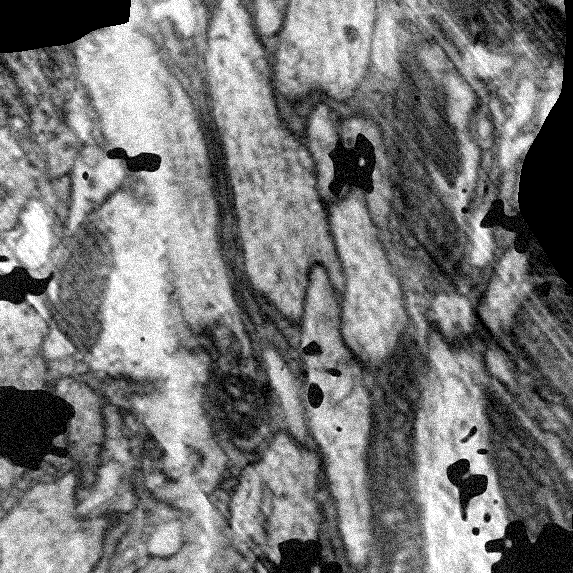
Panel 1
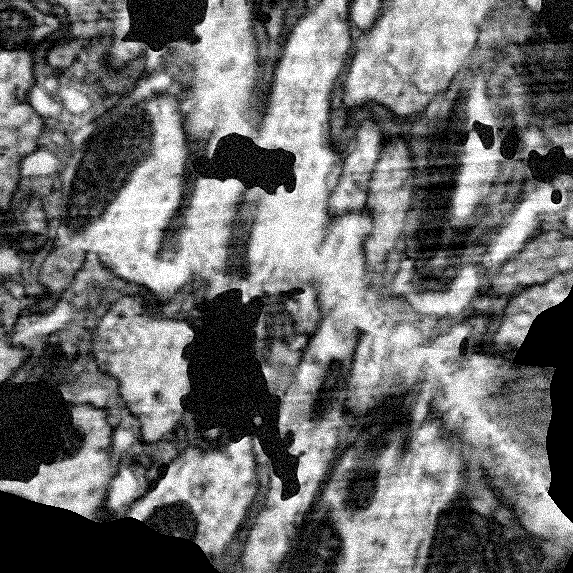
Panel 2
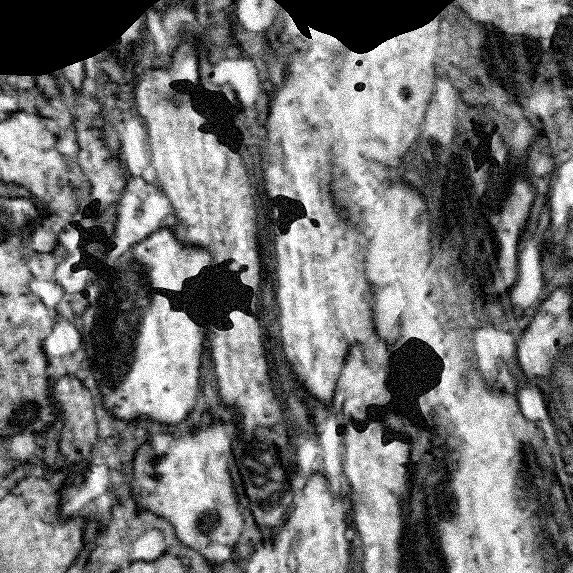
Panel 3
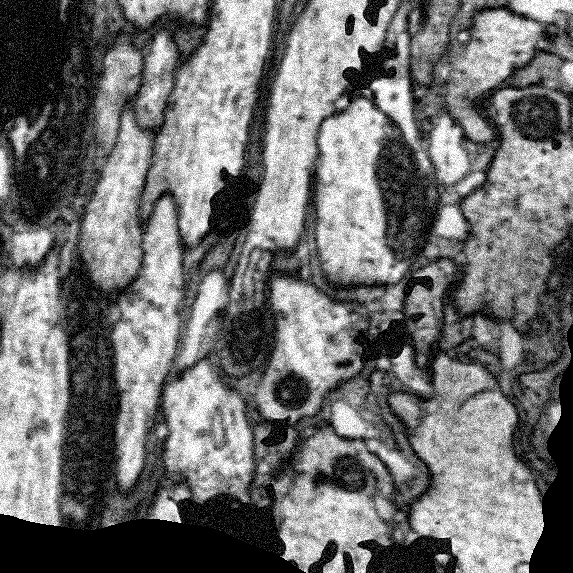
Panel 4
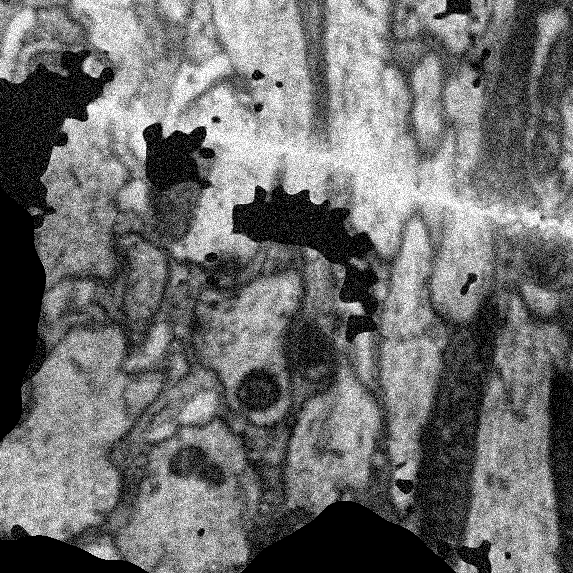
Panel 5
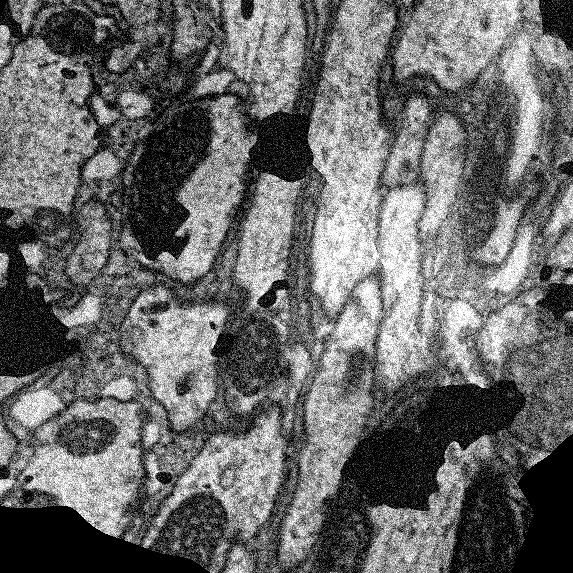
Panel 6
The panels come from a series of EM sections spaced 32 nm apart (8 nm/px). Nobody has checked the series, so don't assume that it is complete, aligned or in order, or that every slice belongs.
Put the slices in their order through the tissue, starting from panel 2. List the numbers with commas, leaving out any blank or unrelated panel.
2, 6, 3, 1, 4, 5

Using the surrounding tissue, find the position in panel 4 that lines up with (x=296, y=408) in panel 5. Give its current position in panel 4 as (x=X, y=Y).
(x=248, y=398)

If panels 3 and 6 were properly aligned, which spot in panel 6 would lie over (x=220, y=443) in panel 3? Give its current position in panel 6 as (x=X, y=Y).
(x=223, y=312)

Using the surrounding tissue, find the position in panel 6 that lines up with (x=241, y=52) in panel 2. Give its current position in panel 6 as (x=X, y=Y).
(x=287, y=35)

